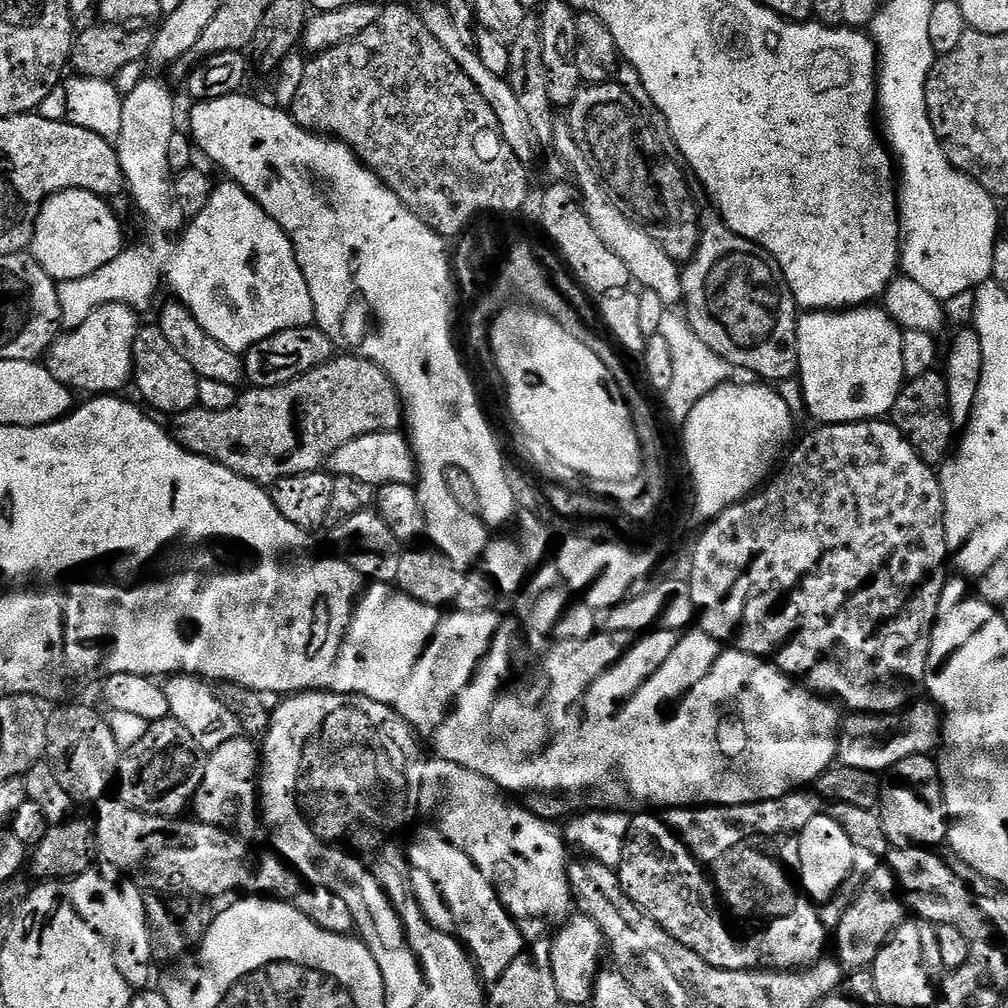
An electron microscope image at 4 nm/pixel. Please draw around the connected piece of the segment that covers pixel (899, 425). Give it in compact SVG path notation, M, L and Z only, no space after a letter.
M933 370L918 378L908 380L901 387L898 398L892 406L890 422L904 435L906 442L910 442L912 449L927 464L939 465L949 455L948 446L951 442L953 445L954 442L954 436L952 440L954 420L948 411L948 387L943 375Z

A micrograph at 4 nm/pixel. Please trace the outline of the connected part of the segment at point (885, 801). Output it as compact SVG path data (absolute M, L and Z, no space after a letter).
M931 755L911 756L898 762L898 766L888 769L880 784L878 815L880 829L884 831L884 839L889 845L898 848L911 848L913 846L940 846L936 844L943 845L945 843L946 813L938 779L938 766Z

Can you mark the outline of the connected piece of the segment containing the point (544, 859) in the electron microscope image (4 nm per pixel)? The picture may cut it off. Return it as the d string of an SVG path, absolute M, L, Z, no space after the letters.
M428 758L428 761L420 768L420 825L416 828L416 837L406 848L408 862L408 878L416 904L420 907L420 913L428 919L428 923L438 932L445 932L448 936L454 936L464 945L467 953L472 958L481 981L495 982L497 978L518 958L523 952L528 951L537 940L545 935L551 920L559 916L567 917L573 907L572 892L568 889L568 864L564 860L566 850L565 839L561 829L555 828L555 823L541 818L527 807L515 808L513 801L505 793L501 792L495 784L490 783L482 774L474 774L474 770L466 770L454 762Z

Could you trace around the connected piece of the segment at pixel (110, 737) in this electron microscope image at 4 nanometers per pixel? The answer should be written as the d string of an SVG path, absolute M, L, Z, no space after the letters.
M72 703L57 707L60 708L57 712L47 713L42 756L56 785L68 795L69 801L92 806L109 795L108 787L111 784L113 787L118 776L122 749L114 742L114 734L110 734L110 726L103 715L99 716L84 704Z

